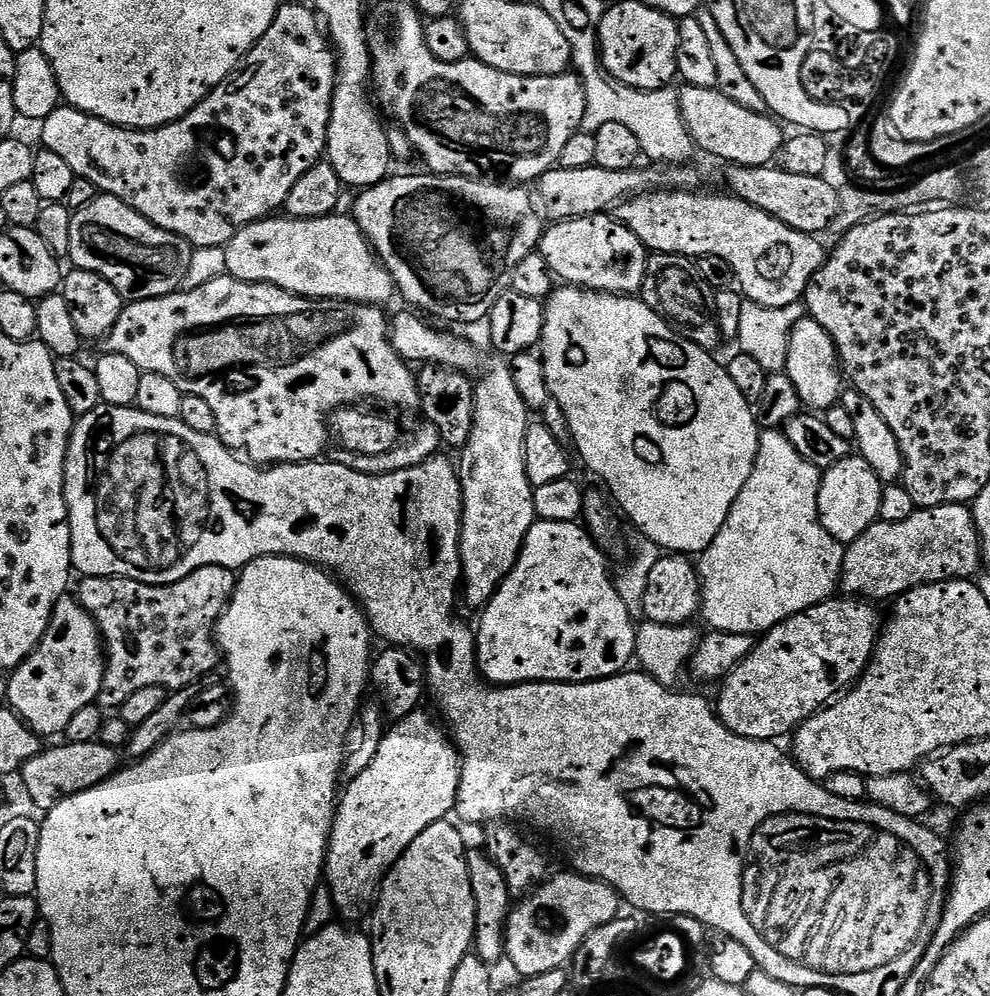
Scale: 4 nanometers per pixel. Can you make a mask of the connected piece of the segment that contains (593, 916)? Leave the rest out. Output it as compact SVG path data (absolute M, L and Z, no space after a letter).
M575 870L567 871L560 872L557 876L549 875L543 884L529 891L521 899L525 900L521 904L519 901L508 913L508 925L504 931L504 954L507 963L512 963L521 972L521 977L546 974L546 970L558 970L565 967L592 930L606 926L621 915L622 897L620 893L615 892L606 882L593 880L590 876L582 876Z

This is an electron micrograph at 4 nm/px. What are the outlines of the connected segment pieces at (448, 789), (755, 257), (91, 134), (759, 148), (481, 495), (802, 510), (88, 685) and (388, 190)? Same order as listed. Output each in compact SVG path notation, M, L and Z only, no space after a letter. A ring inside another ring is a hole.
M424 711L410 713L385 731L378 754L374 754L370 766L366 766L362 774L351 777L347 781L348 789L345 792L343 789L339 797L336 815L332 817L328 857L324 859L324 880L332 891L332 901L337 909L364 908L367 904L369 907L375 901L384 877L410 846L410 842L414 842L414 838L418 838L426 826L434 826L434 822L445 819L449 815L448 811L451 813L456 807L462 761L445 729L432 721L433 713Z
M649 190L641 192L619 204L614 209L615 219L625 224L631 232L648 248L649 253L665 252L671 256L699 258L717 256L726 258L736 272L735 283L739 291L751 303L761 304L763 308L790 308L801 303L804 291L814 278L814 274L824 264L826 248L819 244L815 235L799 232L786 222L778 222L776 216L750 206L750 202L739 200L737 196L699 196L696 190Z
M284 2L284 3L281 3L281 5L280 5L280 8L279 8L279 9L278 9L278 10L277 10L277 11L276 11L276 17L275 17L275 18L274 18L274 22L273 22L273 23L272 23L272 25L271 25L271 26L270 26L270 30L266 30L266 34L262 34L262 38L261 38L261 39L260 39L260 41L259 41L259 42L258 42L258 43L256 43L256 44L255 44L255 45L254 45L254 47L252 47L252 48L251 48L251 50L249 50L249 52L247 52L247 54L246 54L246 55L244 55L244 61L243 61L243 62L242 62L242 63L241 63L241 64L240 64L240 65L239 65L239 66L238 66L238 67L236 67L236 70L235 70L235 71L234 71L234 72L231 72L231 74L229 74L229 75L228 75L228 77L227 77L227 78L225 78L225 79L224 79L224 80L223 80L223 82L221 82L221 84L219 84L219 85L218 85L218 86L217 86L217 87L216 87L216 88L214 88L214 89L212 89L212 93L210 93L210 94L209 94L209 95L208 95L208 97L206 97L206 99L204 99L204 100L203 100L203 101L202 101L202 102L198 102L198 106L194 106L194 110L190 110L190 111L189 111L189 112L187 112L187 114L185 114L185 116L183 116L183 118L182 118L182 119L180 119L180 120L176 120L176 121L175 121L175 122L173 122L173 124L163 124L163 126L161 126L161 128L157 128L157 129L155 129L155 130L141 130L141 129L138 129L138 128L118 128L118 127L116 127L116 125L114 125L114 124L107 124L107 122L105 122L105 121L104 121L104 120L99 120L99 118L98 118L98 117L97 117L97 116L91 116L91 115L90 115L90 114L86 114L86 113L85 113L85 112L80 112L80 111L78 111L78 109L77 109L77 108L74 108L74 107L71 107L71 106L61 106L61 107L59 107L59 108L56 108L56 109L54 109L54 111L52 111L52 112L51 112L51 113L50 113L50 114L49 114L49 116L48 116L48 117L47 117L47 118L45 118L45 120L43 120L43 122L42 122L42 128L44 128L44 141L42 141L42 144L43 144L43 147L45 147L45 148L48 148L48 149L50 149L50 151L52 151L52 152L53 152L53 153L54 153L54 154L59 154L59 155L60 155L60 156L61 156L61 157L62 157L62 158L63 158L63 159L64 159L64 160L65 160L65 162L66 162L66 166L70 166L70 170L71 170L71 171L72 171L72 173L73 173L73 174L74 174L74 175L75 175L75 176L76 176L76 177L77 177L77 178L79 178L79 179L82 179L82 180L89 180L89 182L90 182L90 183L92 183L92 185L93 185L93 186L94 186L94 187L95 187L95 188L96 188L96 189L98 189L98 190L99 190L99 191L100 191L100 192L101 192L101 193L103 193L103 195L106 195L106 196L117 196L117 197L118 197L118 199L120 199L120 200L121 200L121 201L122 201L122 202L126 202L126 206L130 206L130 207L131 207L131 208L133 208L133 209L134 209L134 210L135 210L135 211L136 211L136 212L137 212L137 213L138 213L138 214L142 214L142 215L143 215L143 216L145 216L145 217L146 217L146 218L147 218L147 220L149 220L149 221L150 221L150 222L154 222L154 223L155 223L155 224L156 224L156 225L158 225L158 226L159 226L159 228L161 228L161 229L162 229L162 230L166 230L166 231L167 231L167 232L173 232L173 233L174 233L174 234L178 234L178 235L179 235L179 236L180 236L180 237L181 237L181 238L183 238L183 240L185 240L185 242L187 242L187 243L188 243L188 244L191 244L191 245L192 245L192 247L193 247L193 249L198 249L198 248L224 248L224 247L225 247L225 246L227 246L227 245L228 245L228 243L230 243L230 241L232 241L232 239L233 239L233 238L234 238L234 234L235 234L235 233L236 233L236 228L235 228L235 227L232 227L232 226L243 226L243 225L245 225L245 224L252 224L252 223L254 223L254 221L256 221L256 220L263 220L263 219L265 219L265 218L267 218L267 217L269 217L269 216L271 216L271 215L273 215L273 213L275 213L275 212L276 212L276 211L277 211L277 210L280 210L280 209L283 209L283 207L284 207L284 199L285 199L285 198L287 198L287 196L288 196L288 195L289 195L289 194L290 194L290 190L294 190L294 182L298 182L298 178L302 178L302 174L306 174L306 170L310 170L310 169L311 169L311 168L313 168L313 166L314 166L314 165L316 165L316 164L319 164L319 163L321 163L321 160L322 160L322 157L323 157L323 156L324 156L324 155L325 155L325 152L326 152L326 149L327 149L327 147L328 147L328 123L329 123L329 122L330 122L330 110L331 110L331 109L332 109L332 99L333 99L333 98L334 98L334 90L335 90L335 89L336 89L336 82L337 82L337 79L336 79L336 61L337 61L337 59L338 59L338 56L337 56L337 53L336 53L336 52L335 52L335 51L334 51L334 49L333 49L333 47L332 47L332 45L331 45L331 43L330 43L330 41L329 41L329 39L328 39L328 37L327 37L327 35L326 35L326 32L325 32L325 29L324 29L324 28L323 28L323 27L322 27L322 24L321 24L321 21L320 21L320 20L319 20L319 19L318 19L318 16L317 16L317 13L316 13L316 12L315 12L315 11L313 11L313 9L312 9L312 8L311 8L311 7L308 7L308 8L303 8L303 6L302 6L302 5L300 5L300 4L288 4L288 2ZM220 216L221 216L221 218L222 218L222 219L224 219L224 220L229 220L229 222L230 222L230 223L232 223L232 226L230 226L230 227L229 227L229 228L220 228Z
M684 84L681 89L678 92L680 113L692 143L699 151L701 148L720 160L729 160L729 165L741 168L763 168L775 161L786 136L780 133L781 125L771 115L746 110L746 106L730 102L730 98L726 98L726 94L715 87Z
M507 363L494 365L481 378L480 384L478 380L475 389L472 429L458 459L464 503L464 513L460 519L460 567L463 599L465 596L470 607L480 610L490 603L500 583L512 573L526 534L537 519L532 497L534 489L526 474L526 430L530 423L530 410L526 402L522 402L518 386L514 386L511 367Z
M761 431L754 470L750 470L750 478L746 478L742 494L738 494L734 506L730 506L730 514L726 522L722 522L722 530L718 530L714 542L710 542L708 549L698 556L699 615L704 616L709 629L756 636L837 595L841 587L845 545L837 542L820 521L818 490L821 475L821 469L806 462L783 431Z
M66 594L54 606L48 629L38 646L8 676L7 707L37 736L59 737L66 732L74 714L97 703L105 663L100 627L75 595Z
M392 174L382 183L375 184L372 188L363 189L355 197L354 219L356 225L364 231L365 238L368 239L368 243L376 251L381 264L391 274L395 291L399 295L401 292L413 304L409 304L413 309L419 310L429 317L437 316L440 320L461 320L464 324L472 324L475 320L483 321L488 313L492 311L494 302L498 302L498 298L502 293L511 289L512 275L518 266L518 262L522 262L522 258L526 258L531 252L539 249L540 240L544 237L546 221L540 215L540 209L536 206L533 193L527 187L517 186L512 182L497 182L492 178L477 178L475 176L423 175L396 176L396 174Z

